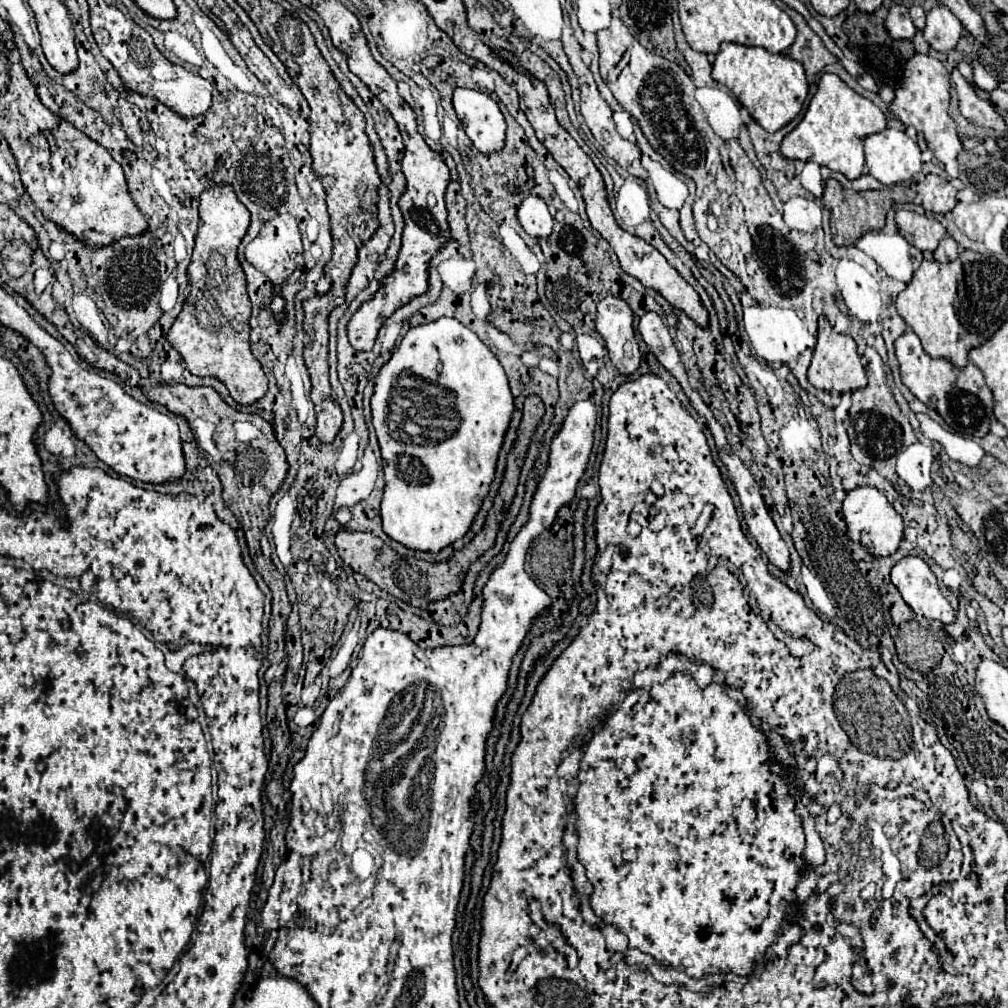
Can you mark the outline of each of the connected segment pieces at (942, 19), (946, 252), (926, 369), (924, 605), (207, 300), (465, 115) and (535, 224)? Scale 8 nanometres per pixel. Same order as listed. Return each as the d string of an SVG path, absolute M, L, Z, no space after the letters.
M936 6L928 12L922 34L936 52L950 52L962 36L962 22L946 6Z
M944 238L938 246L938 250L934 252L936 262L952 262L954 258L958 258L958 242L954 238Z
M906 328L906 332L896 340L896 358L900 362L900 376L904 386L928 408L936 410L944 422L958 434L982 438L990 432L990 420L994 418L994 398L988 390L982 372L970 362L966 368L956 368L948 360L930 358L920 344L920 338Z
M904 556L904 558L892 568L890 578L892 578L892 584L900 590L904 602L906 602L918 616L924 616L924 618L930 618L930 620L940 620L942 624L952 624L952 622L956 620L954 608L952 608L950 602L940 594L940 588L938 588L938 582L936 582L934 572L930 570L930 566L928 566L920 556Z
M216 184L200 194L200 224L198 224L198 234L196 234L196 244L194 252L188 264L188 282L192 288L190 298L186 300L180 316L174 320L172 328L168 330L168 342L182 354L186 368L196 374L196 376L214 376L222 380L230 392L230 396L238 404L254 404L268 392L268 380L262 372L260 362L252 356L250 350L250 326L248 318L252 312L248 294L246 294L246 278L244 272L238 264L236 258L236 248L246 234L250 224L250 212L248 208L236 198L234 190L228 184Z
M456 88L452 104L466 136L482 154L498 152L504 146L504 116L498 104L484 92Z
M528 196L518 208L518 220L528 236L542 238L552 232L552 216L540 196Z

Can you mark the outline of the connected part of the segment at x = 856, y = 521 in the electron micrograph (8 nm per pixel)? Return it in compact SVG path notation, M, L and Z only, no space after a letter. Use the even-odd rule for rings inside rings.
M858 486L846 492L842 512L848 526L848 536L860 542L872 556L890 556L896 552L902 540L902 516L892 508L880 490L874 490L874 486Z

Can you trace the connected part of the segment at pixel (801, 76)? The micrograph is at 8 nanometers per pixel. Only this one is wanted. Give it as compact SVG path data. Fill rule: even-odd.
M732 42L722 44L722 50L712 64L712 78L732 90L740 104L766 132L776 132L792 122L808 96L808 80L800 62L784 54L770 54L764 48L754 46L748 48Z

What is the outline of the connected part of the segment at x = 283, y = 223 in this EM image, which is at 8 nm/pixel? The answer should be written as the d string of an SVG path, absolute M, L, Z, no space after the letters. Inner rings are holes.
M278 214L270 222L266 222L266 226L262 226L258 238L254 238L246 246L244 256L256 270L266 274L272 284L282 284L286 280L286 276L290 276L300 264L304 264L302 240L300 240L300 232L298 232L294 216L292 214Z

